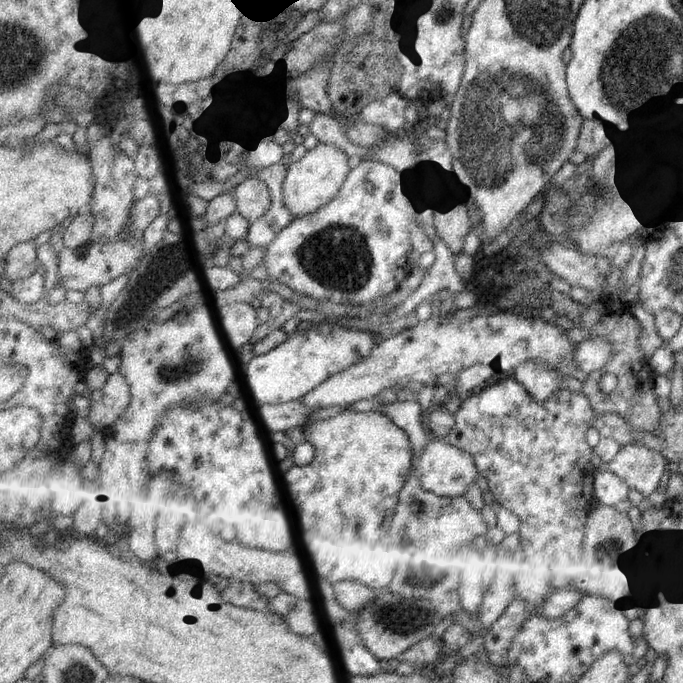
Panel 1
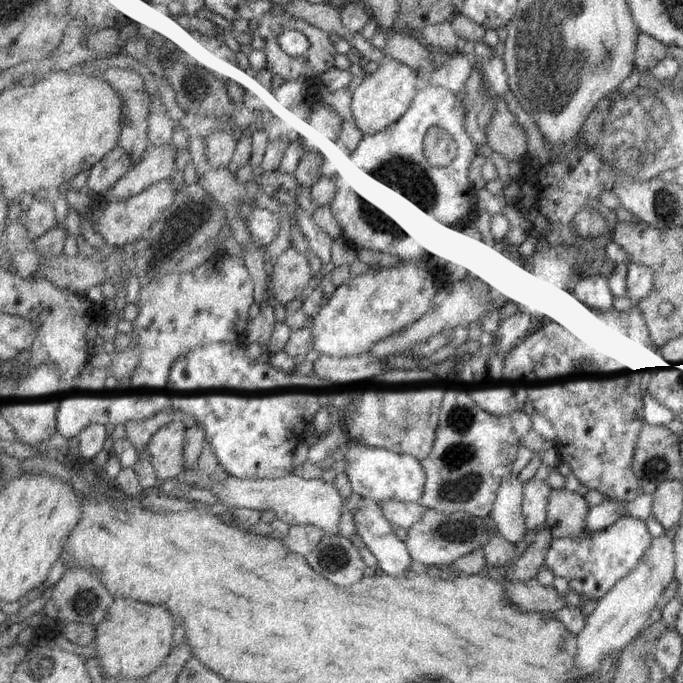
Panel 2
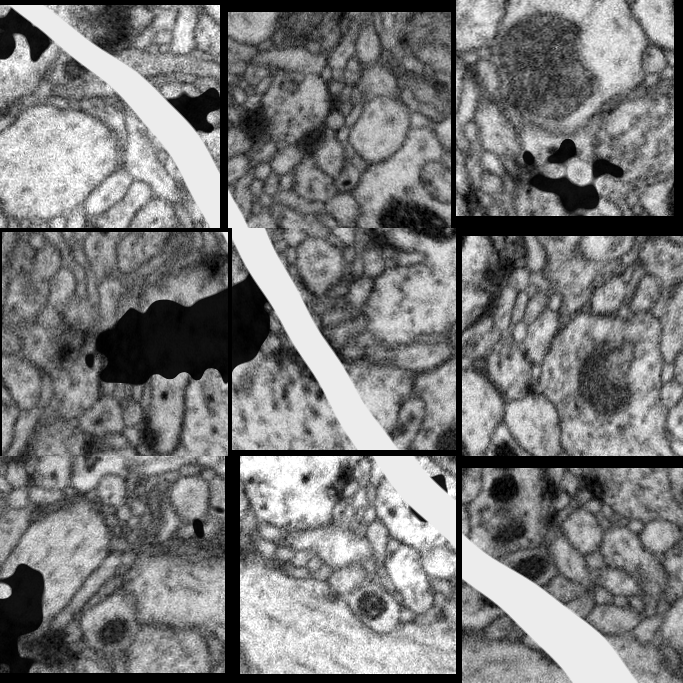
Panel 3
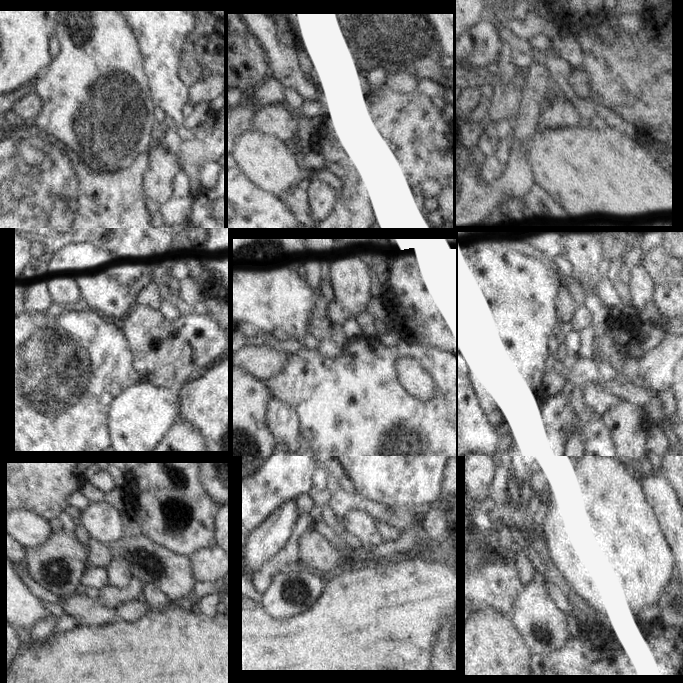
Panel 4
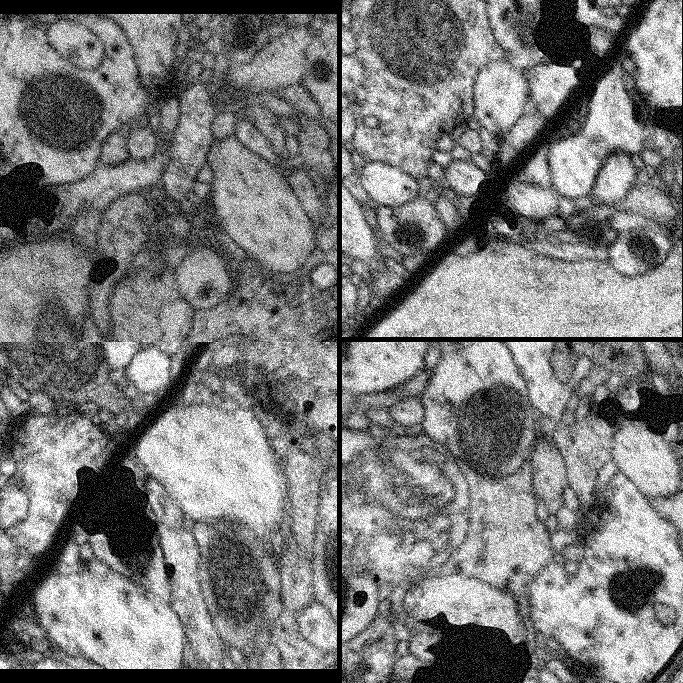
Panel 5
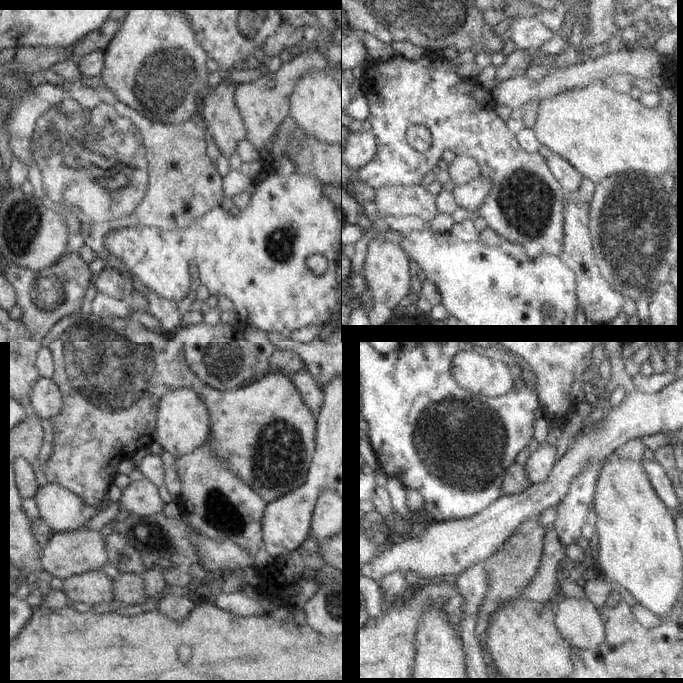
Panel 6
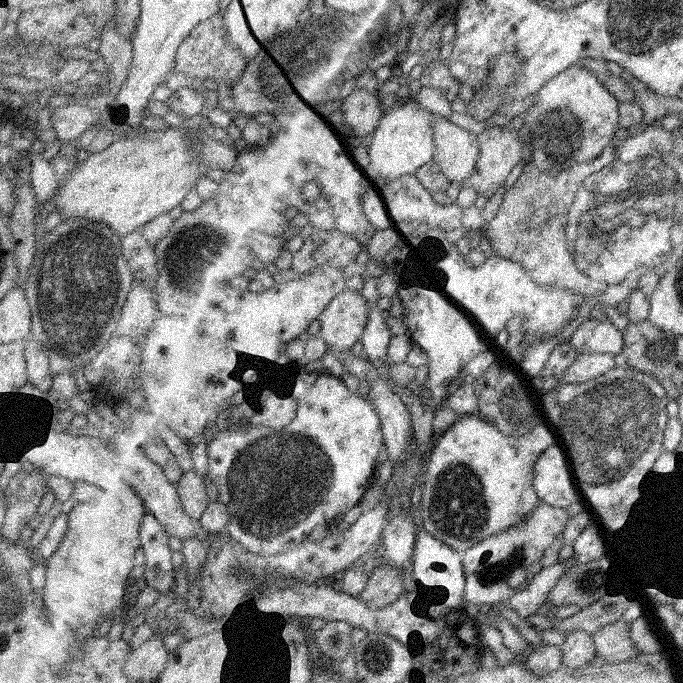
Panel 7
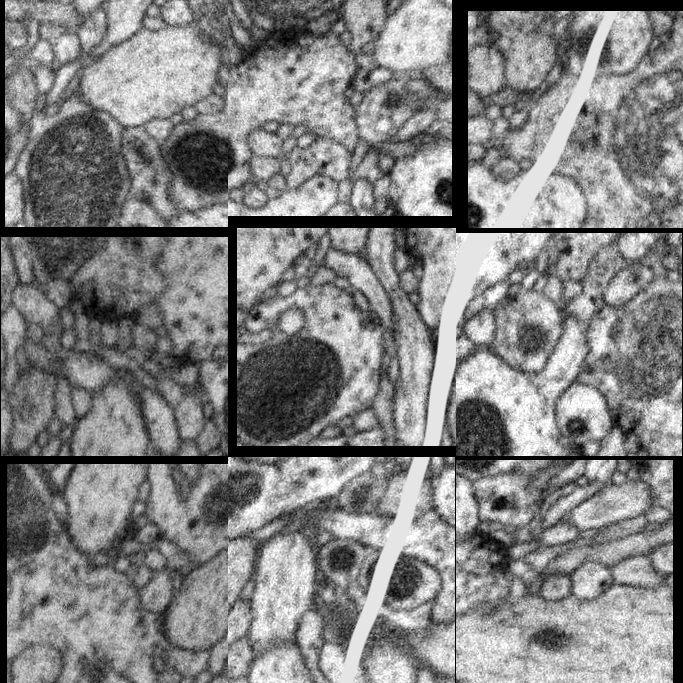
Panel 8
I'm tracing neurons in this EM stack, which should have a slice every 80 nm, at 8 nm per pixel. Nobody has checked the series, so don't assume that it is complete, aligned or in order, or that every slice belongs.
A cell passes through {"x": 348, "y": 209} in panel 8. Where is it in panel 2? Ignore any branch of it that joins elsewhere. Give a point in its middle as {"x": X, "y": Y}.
{"x": 292, "y": 275}

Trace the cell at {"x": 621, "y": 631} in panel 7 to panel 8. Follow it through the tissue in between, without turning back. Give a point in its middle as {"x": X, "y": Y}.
{"x": 638, "y": 572}

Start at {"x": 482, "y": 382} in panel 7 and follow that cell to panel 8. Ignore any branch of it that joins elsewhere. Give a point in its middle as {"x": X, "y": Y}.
{"x": 529, "y": 328}

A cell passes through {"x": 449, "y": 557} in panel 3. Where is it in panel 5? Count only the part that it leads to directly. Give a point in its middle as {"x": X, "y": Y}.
{"x": 529, "y": 202}

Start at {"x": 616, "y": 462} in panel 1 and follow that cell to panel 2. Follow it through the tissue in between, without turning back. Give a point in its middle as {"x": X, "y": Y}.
{"x": 682, "y": 378}

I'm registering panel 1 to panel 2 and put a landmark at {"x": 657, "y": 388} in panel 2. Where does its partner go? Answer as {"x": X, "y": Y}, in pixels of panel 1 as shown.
{"x": 613, "y": 473}

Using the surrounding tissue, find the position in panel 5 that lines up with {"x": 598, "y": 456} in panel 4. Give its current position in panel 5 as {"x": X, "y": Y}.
{"x": 237, "y": 155}

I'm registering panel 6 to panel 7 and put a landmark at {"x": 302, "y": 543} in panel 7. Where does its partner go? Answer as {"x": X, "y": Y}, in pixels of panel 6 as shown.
{"x": 429, "y": 500}

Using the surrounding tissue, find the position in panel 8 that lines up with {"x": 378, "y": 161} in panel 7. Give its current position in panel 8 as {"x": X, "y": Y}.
{"x": 386, "y": 64}

